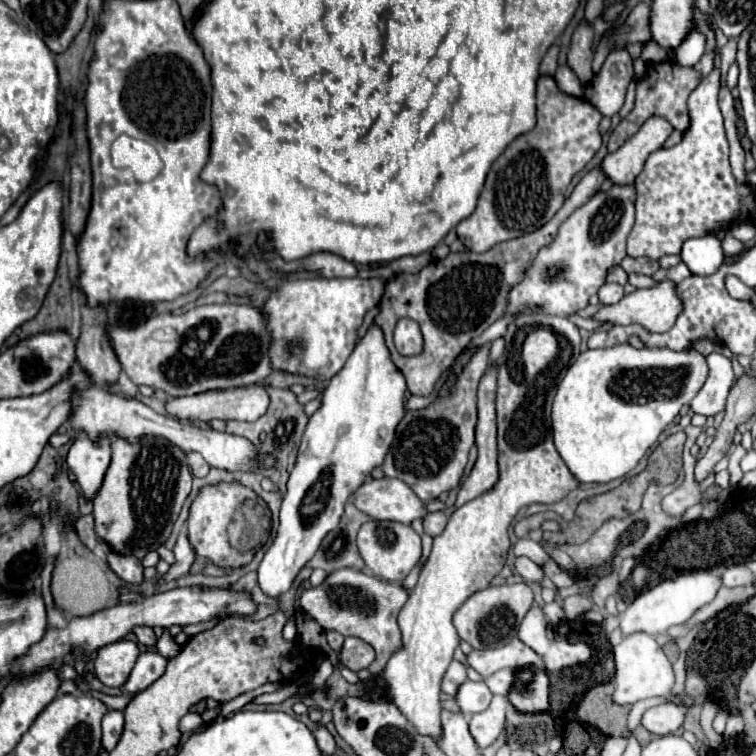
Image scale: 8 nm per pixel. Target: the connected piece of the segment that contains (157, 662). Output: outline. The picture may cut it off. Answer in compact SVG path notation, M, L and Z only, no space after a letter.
M147 650L147 652L143 652L143 654L137 658L131 676L127 678L127 682L125 682L121 688L123 688L125 692L137 694L137 692L149 688L159 676L163 676L165 666L167 666L167 660L165 660L159 652Z

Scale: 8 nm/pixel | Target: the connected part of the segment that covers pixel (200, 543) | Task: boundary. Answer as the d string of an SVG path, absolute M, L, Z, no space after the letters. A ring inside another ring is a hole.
M215 484L215 486L205 486L199 496L195 498L195 502L191 504L191 512L189 512L189 520L187 520L187 538L189 538L189 544L193 546L195 554L197 556L205 556L207 560L211 560L213 564L221 566L221 568L229 568L229 570L235 570L235 568L241 568L241 566L247 566L253 558L253 552L247 552L245 556L243 554L237 554L231 546L229 546L229 538L227 538L227 524L231 522L231 516L235 512L235 508L247 500L247 498L255 498L255 492L247 490L245 486L239 486L239 484Z

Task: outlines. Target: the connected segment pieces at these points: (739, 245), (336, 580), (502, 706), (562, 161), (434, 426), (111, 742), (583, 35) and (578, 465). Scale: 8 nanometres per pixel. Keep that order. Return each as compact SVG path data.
M727 234L721 243L726 256L735 257L737 254L741 254L741 252L743 252L743 242L735 240L731 234Z
M339 568L331 572L319 586L307 588L301 594L301 608L311 620L315 620L325 632L335 630L345 638L355 636L371 644L375 650L375 660L369 666L371 674L379 676L385 672L389 658L403 648L401 632L397 626L397 614L409 600L409 592L403 584L385 582L373 574L365 574L357 568Z
M493 696L491 704L485 712L471 716L469 730L471 730L475 742L479 744L481 750L491 746L499 738L499 734L505 730L507 704L509 704L507 696Z
M551 76L537 80L537 126L515 138L493 162L477 210L457 226L457 236L471 252L485 252L495 244L539 230L565 200L571 178L581 172L601 148L601 112L585 100L557 90Z
M483 346L465 364L461 376L455 382L451 396L437 398L431 406L423 410L411 410L403 416L397 426L395 440L385 456L383 472L389 478L399 478L411 486L411 490L423 502L435 500L439 494L449 492L459 486L463 476L469 450L475 442L477 424L477 386L487 372L489 348Z
M109 710L103 716L103 748L111 752L115 744L119 742L123 732L123 712L119 710Z
M581 22L573 34L571 40L571 48L567 52L567 62L569 68L577 74L577 78L587 86L593 80L593 70L591 70L591 62L593 62L593 50L591 50L591 42L593 42L593 28L585 22Z
M623 344L615 348L587 350L567 370L553 400L551 428L555 448L579 482L599 484L617 480L637 466L637 462L645 456L645 452L659 438L665 426L675 420L681 406L693 400L705 378L707 362L705 356L699 354L695 348L683 352L675 352L669 348L637 350L629 344Z

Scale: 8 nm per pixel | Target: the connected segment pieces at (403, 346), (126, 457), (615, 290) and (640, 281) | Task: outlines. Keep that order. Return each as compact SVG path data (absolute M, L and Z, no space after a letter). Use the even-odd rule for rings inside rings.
M399 320L397 328L395 328L395 348L399 354L405 356L413 356L419 354L423 348L423 336L419 332L419 324L415 324L415 320Z
M143 438L139 444L127 444L127 440L111 440L113 460L105 474L103 486L93 500L93 516L95 516L95 534L97 540L109 544L109 548L123 556L143 556L151 550L159 550L165 544L173 530L173 520L177 520L185 498L191 492L191 470L187 466L187 456L179 452L173 444L169 446L167 440Z
M603 284L603 288L599 288L601 304L615 304L621 298L623 298L623 286L619 286L619 284Z
M629 274L629 284L633 284L635 288L651 288L657 284L657 280L653 280L651 276L641 276L641 274Z

